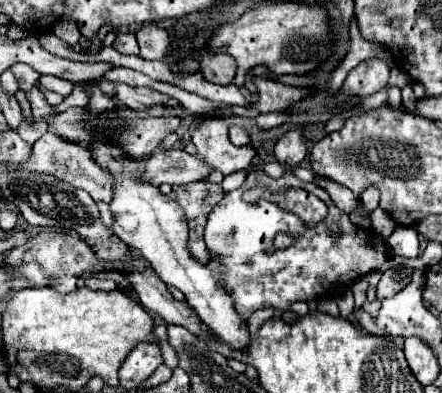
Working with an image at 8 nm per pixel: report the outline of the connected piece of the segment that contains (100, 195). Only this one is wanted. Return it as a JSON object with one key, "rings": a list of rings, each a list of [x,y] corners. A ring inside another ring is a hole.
{"rings":[[[46,132],[36,146],[32,148],[32,156],[20,164],[20,170],[32,170],[32,172],[42,172],[42,174],[52,174],[58,180],[64,180],[76,188],[86,190],[94,200],[102,200],[102,202],[110,202],[112,194],[114,194],[114,178],[112,174],[108,174],[108,170],[102,170],[102,166],[98,166],[92,158],[88,158],[88,150],[84,150],[78,144],[66,142],[64,138],[58,138],[56,134]]]}

